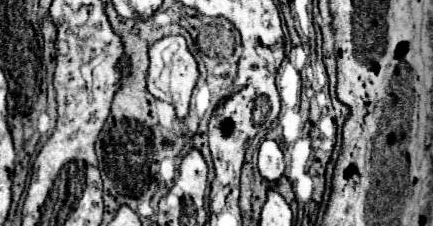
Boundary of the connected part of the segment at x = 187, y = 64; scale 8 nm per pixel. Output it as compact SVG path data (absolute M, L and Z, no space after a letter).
M164 36L150 46L150 72L148 72L148 92L164 102L170 102L176 108L176 114L184 118L188 114L190 94L198 80L198 66L190 54L184 36Z

